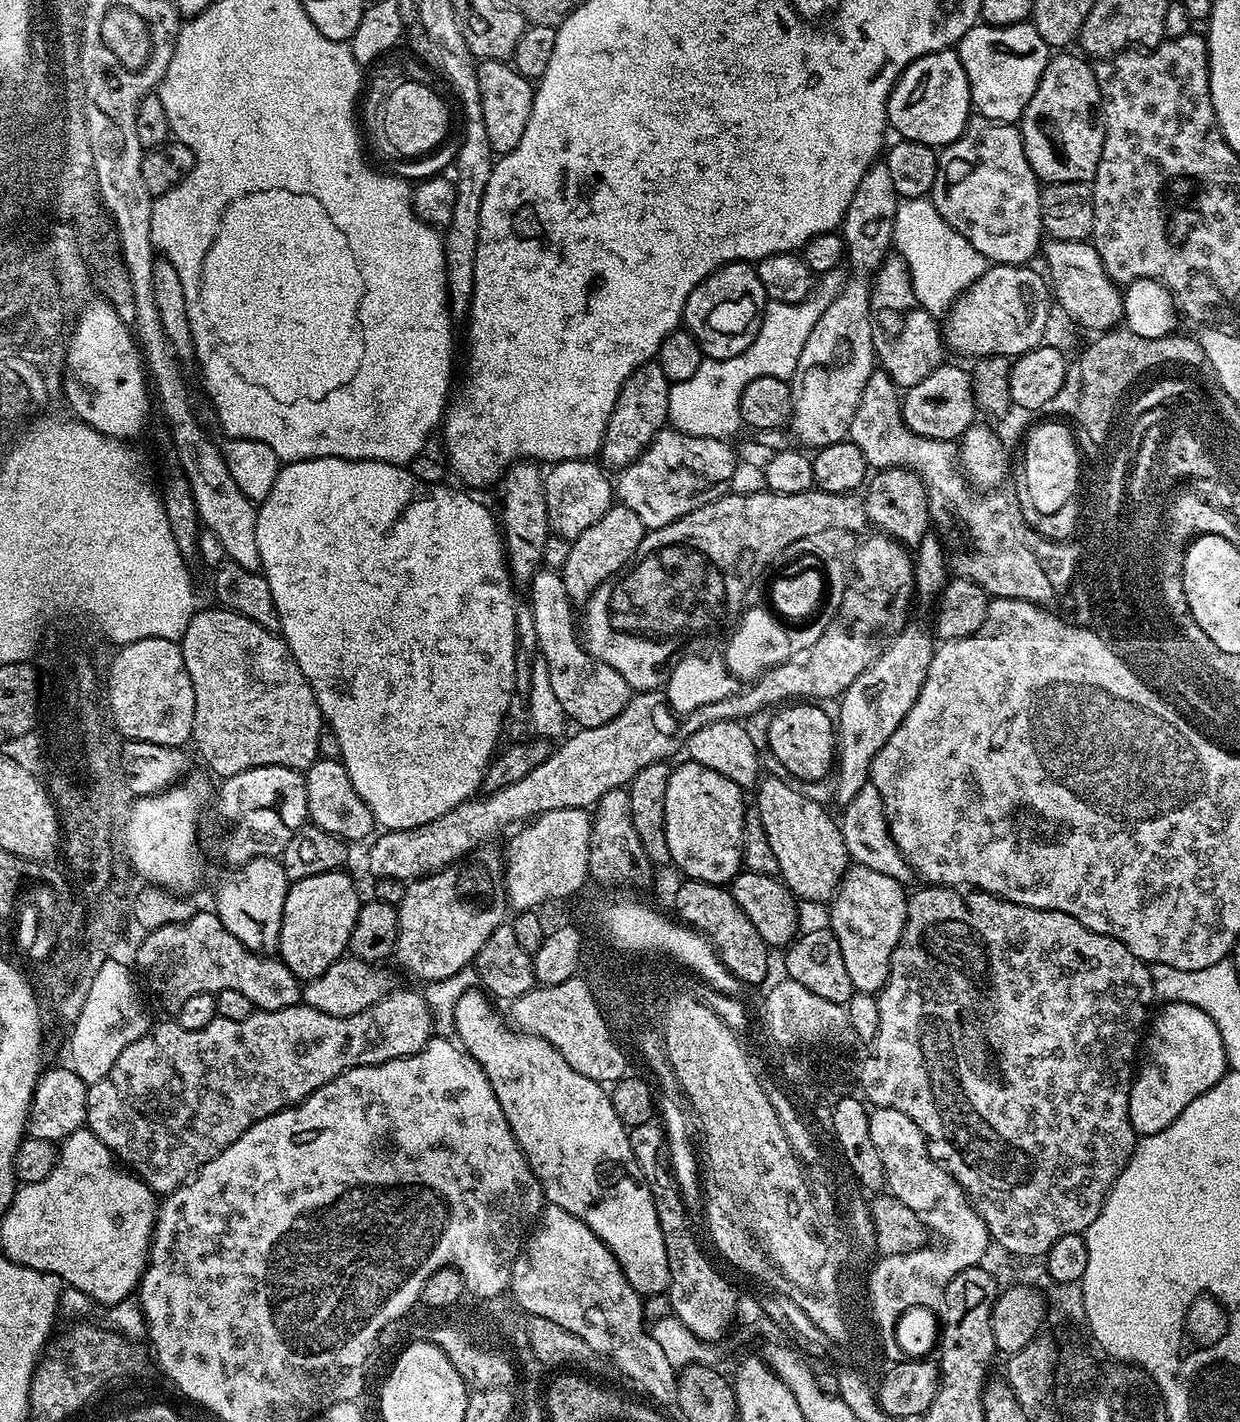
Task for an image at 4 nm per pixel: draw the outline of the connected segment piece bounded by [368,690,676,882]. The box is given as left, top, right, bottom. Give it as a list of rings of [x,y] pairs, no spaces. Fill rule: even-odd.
[[[637,691],[612,721],[593,728],[581,727],[574,734],[572,732],[560,745],[565,744],[557,752],[556,749],[549,751],[546,762],[532,768],[526,778],[497,792],[465,800],[429,824],[397,832],[381,831],[371,841],[369,870],[380,880],[420,880],[491,845],[492,839],[511,824],[519,825],[550,810],[591,809],[600,801],[602,794],[631,784],[638,770],[675,754],[675,738],[663,732],[658,721],[652,720],[652,712],[659,710],[660,702],[662,704],[659,691]]]

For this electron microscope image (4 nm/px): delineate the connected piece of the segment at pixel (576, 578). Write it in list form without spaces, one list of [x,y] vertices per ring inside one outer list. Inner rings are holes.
[[[613,503],[612,507],[590,526],[590,530],[582,530],[578,539],[571,541],[569,557],[562,569],[566,593],[573,602],[586,602],[596,593],[596,588],[602,586],[611,576],[616,575],[625,564],[631,560],[638,550],[646,529],[642,518],[634,514],[625,504]]]

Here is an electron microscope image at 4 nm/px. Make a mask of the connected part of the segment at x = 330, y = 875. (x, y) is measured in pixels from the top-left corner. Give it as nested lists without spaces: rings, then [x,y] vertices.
[[[337,870],[314,874],[314,878],[289,883],[286,906],[282,910],[278,958],[301,982],[318,978],[335,960],[345,955],[362,903],[355,882],[346,873]]]

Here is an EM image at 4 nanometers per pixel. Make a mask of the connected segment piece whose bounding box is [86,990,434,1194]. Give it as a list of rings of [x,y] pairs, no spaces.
[[[393,990],[374,1006],[349,1016],[322,1014],[322,1010],[314,1010],[309,1004],[301,1002],[277,1012],[253,1011],[252,1016],[242,1022],[230,1022],[230,1018],[217,1016],[210,1022],[210,1026],[206,1026],[202,1030],[186,1030],[175,1022],[169,1022],[169,1024],[156,1022],[151,1025],[144,1036],[131,1042],[122,1050],[122,1054],[118,1055],[110,1072],[104,1078],[89,1087],[88,1123],[86,1126],[111,1150],[117,1161],[123,1162],[125,1165],[132,1164],[128,1165],[131,1171],[139,1176],[153,1192],[167,1194],[191,1180],[202,1166],[206,1166],[206,1162],[218,1158],[218,1154],[222,1154],[222,1150],[226,1150],[226,1146],[238,1142],[238,1138],[242,1138],[242,1134],[246,1134],[246,1130],[250,1130],[250,1126],[254,1126],[259,1120],[273,1116],[284,1108],[295,1108],[308,1096],[313,1096],[322,1086],[326,1086],[331,1080],[348,1072],[351,1068],[361,1068],[367,1064],[385,1064],[387,1060],[397,1060],[403,1056],[414,1054],[426,1047],[433,1036],[432,1011],[428,1007],[425,997],[419,991],[416,993]]]

